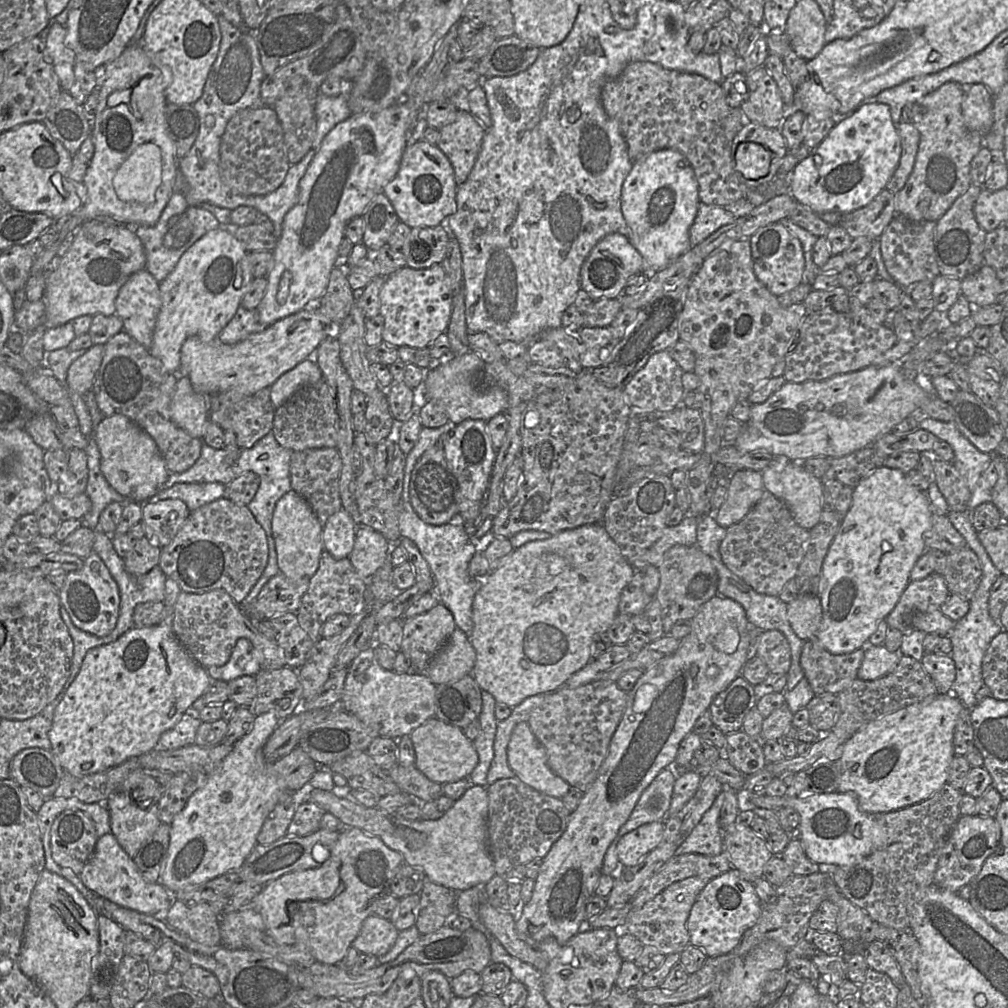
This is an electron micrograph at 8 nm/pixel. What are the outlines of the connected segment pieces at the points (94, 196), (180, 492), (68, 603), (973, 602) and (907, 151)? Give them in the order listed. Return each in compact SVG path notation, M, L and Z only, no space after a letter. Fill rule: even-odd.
M142 41L129 44L119 57L105 64L105 70L99 83L99 101L95 112L91 136L94 154L88 164L83 183L87 189L87 200L72 214L58 240L64 240L88 220L97 217L111 217L117 223L128 226L154 226L170 196L174 192L174 183L178 170L178 159L167 135L164 90L172 82L172 73L168 66L161 63L154 53L142 46ZM151 97L151 109L141 118L135 114L135 103L140 98ZM154 143L161 149L161 183L156 189L152 203L137 203L119 198L113 187L113 177L121 164L141 144Z
M219 482L177 483L160 490L150 501L180 499L190 511L224 496L224 485Z
M94 551L84 560L81 569L66 574L59 599L73 624L84 632L105 637L116 627L120 611L119 588L104 562Z
M970 510L964 512L950 511L947 515L955 529L963 536L968 546L980 560L982 567L982 576L979 585L969 600L969 610L961 619L955 622L949 636L952 644L950 657L955 663L955 679L951 685L950 693L954 695L963 706L972 709L976 705L975 695L983 686L981 665L985 651L991 640L1002 632L1002 627L998 621L994 620L988 611L988 599L990 589L1001 574L993 565L984 547L978 539L978 532L972 525Z
M899 122L897 125L897 131L901 144L900 160L894 174L886 185L886 189L893 194L903 188L909 175L911 174L920 140L918 130L911 122Z

